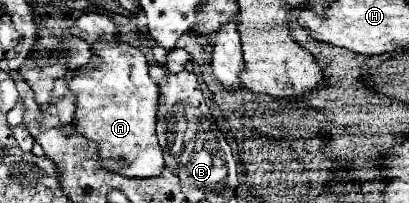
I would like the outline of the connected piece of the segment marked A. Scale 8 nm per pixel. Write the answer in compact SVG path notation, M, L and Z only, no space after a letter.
M95 42L91 44L93 54L101 58L97 66L83 68L81 74L75 74L67 88L75 94L75 130L85 136L87 140L95 142L99 164L105 170L111 170L115 174L127 176L127 178L151 178L157 176L159 170L165 168L163 164L163 150L157 142L155 134L155 114L157 114L157 100L159 100L159 88L149 78L149 66L139 48L129 46L127 42Z

